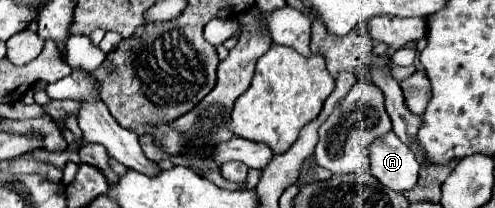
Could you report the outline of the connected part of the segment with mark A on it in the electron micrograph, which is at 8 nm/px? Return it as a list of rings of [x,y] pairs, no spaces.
[[[394,134],[382,136],[372,144],[372,174],[390,190],[406,192],[418,184],[420,164],[414,152]]]

